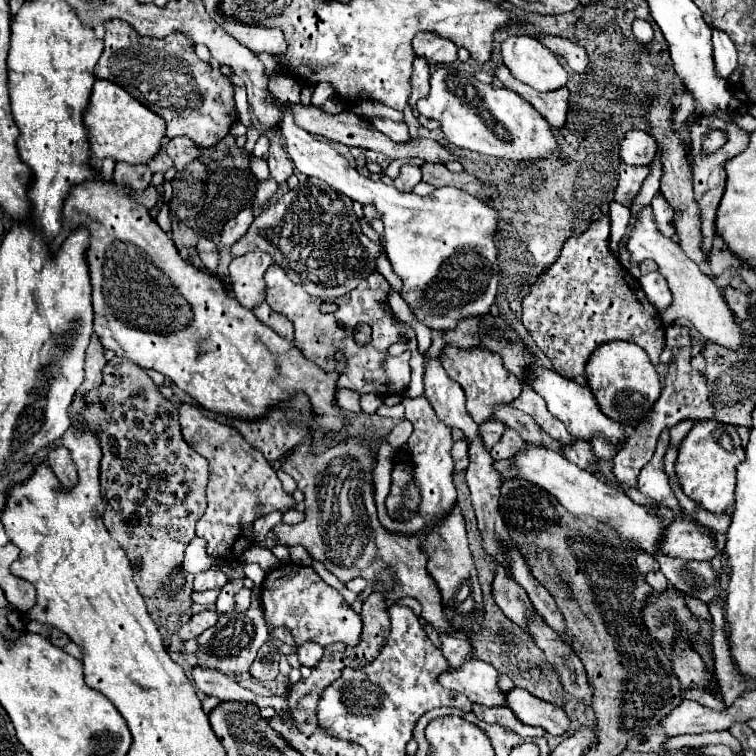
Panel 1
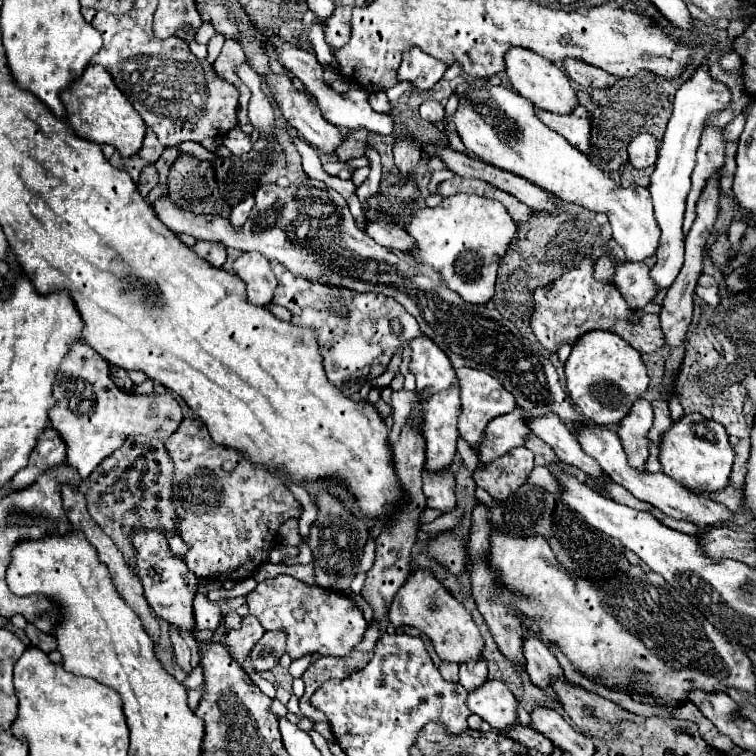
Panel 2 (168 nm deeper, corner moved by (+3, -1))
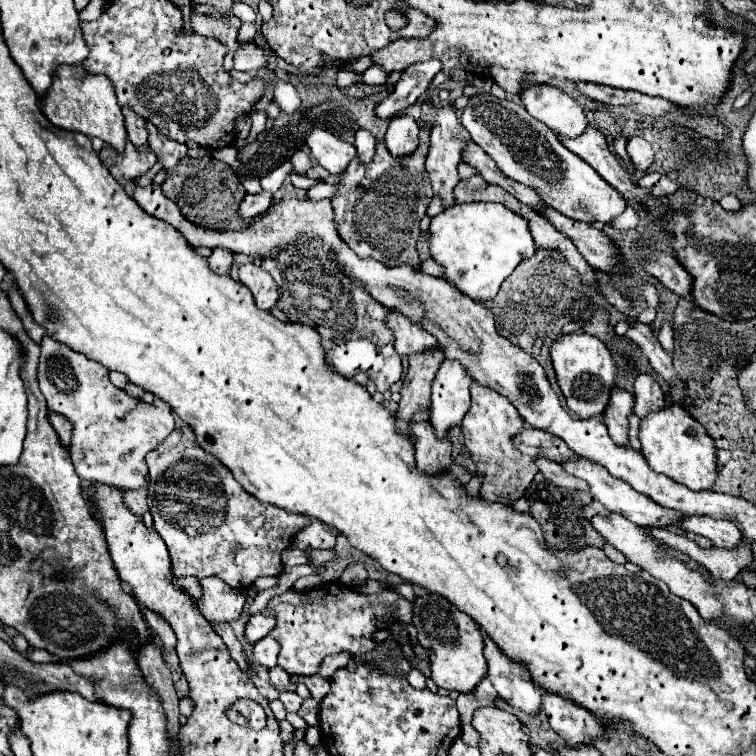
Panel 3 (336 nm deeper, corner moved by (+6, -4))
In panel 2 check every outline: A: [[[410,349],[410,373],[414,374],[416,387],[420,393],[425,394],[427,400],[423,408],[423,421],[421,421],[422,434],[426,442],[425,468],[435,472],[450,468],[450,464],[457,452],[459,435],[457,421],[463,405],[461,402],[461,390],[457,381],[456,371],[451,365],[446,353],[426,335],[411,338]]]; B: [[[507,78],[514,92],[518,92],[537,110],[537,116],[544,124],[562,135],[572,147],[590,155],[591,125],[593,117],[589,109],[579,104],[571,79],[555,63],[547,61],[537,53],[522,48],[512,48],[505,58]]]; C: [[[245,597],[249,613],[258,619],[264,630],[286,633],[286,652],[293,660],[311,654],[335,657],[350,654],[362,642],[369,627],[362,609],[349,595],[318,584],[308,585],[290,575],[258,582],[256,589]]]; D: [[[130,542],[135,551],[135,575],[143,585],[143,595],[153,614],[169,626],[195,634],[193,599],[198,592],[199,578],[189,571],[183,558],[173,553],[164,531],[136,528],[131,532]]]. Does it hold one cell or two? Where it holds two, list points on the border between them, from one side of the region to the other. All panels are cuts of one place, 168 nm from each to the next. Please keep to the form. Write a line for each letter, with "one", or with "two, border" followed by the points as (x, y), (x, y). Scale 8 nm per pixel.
A: two, border (458, 386), (452, 384), (448, 388), (439, 390), (427, 398)
B: two, border (578, 103), (568, 115), (558, 115), (541, 109), (537, 110)
C: one
D: one

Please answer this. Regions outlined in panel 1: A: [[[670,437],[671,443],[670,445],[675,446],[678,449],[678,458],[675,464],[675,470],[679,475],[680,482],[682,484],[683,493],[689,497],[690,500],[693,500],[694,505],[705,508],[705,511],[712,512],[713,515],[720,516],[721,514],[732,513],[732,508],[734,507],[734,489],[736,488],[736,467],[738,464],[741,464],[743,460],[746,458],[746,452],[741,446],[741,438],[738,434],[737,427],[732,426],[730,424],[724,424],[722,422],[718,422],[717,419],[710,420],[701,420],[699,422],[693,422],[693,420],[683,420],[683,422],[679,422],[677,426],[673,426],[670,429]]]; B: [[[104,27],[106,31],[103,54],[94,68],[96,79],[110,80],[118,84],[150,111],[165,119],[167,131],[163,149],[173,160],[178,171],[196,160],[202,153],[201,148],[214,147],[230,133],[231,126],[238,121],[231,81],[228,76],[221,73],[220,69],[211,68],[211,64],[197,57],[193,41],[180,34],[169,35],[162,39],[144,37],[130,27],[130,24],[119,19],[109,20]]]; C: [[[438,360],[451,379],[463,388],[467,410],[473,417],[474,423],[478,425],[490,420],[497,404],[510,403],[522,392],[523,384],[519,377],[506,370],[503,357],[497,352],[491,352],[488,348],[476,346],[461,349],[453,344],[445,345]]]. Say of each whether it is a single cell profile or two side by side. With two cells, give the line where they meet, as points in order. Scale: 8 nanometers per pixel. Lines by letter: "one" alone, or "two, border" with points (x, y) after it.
A: two, border (696, 423), (688, 431), (678, 448)
B: two, border (166, 139), (185, 136), (200, 148)
C: one

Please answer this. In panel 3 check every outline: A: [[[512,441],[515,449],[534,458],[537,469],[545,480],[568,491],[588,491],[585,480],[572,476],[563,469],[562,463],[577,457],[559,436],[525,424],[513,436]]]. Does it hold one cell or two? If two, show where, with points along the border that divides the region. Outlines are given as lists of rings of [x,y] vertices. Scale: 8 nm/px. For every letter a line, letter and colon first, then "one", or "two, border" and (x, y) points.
A: two, border (534, 458), (537, 455), (544, 455), (561, 464)

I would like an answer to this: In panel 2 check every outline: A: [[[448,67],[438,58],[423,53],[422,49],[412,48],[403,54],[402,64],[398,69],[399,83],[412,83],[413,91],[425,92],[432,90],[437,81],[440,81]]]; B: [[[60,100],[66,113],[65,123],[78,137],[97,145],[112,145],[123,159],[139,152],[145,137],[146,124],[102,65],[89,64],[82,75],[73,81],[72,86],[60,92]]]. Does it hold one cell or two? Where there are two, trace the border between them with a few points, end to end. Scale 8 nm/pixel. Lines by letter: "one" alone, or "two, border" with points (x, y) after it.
A: one
B: one

